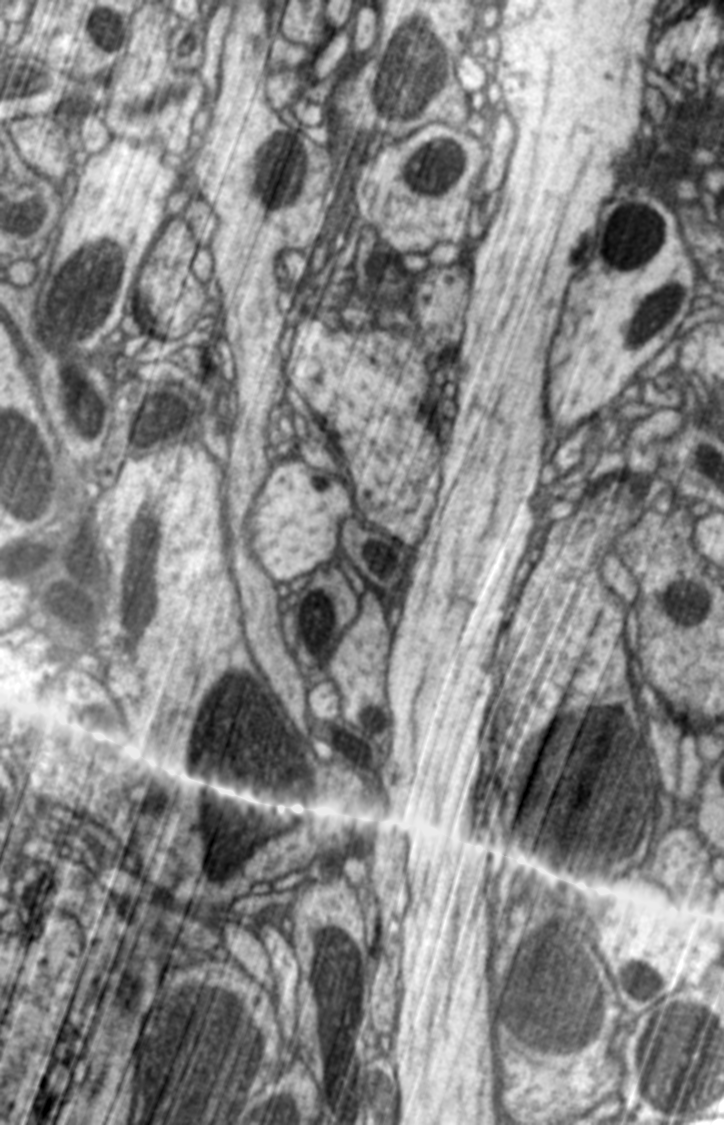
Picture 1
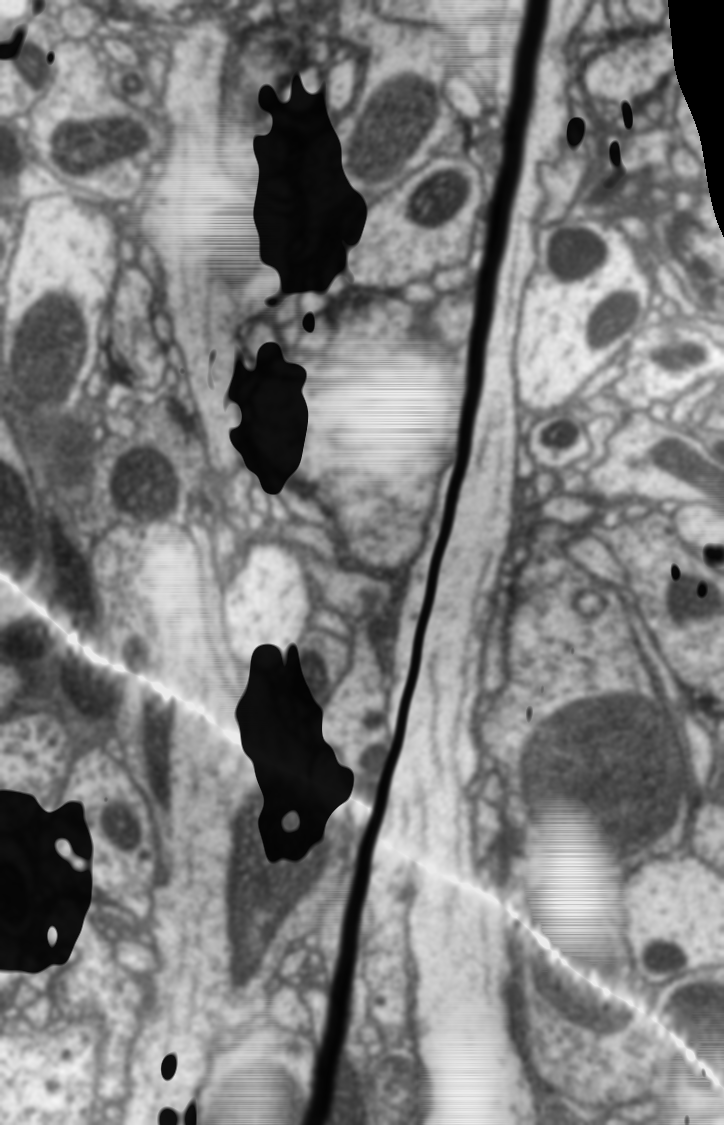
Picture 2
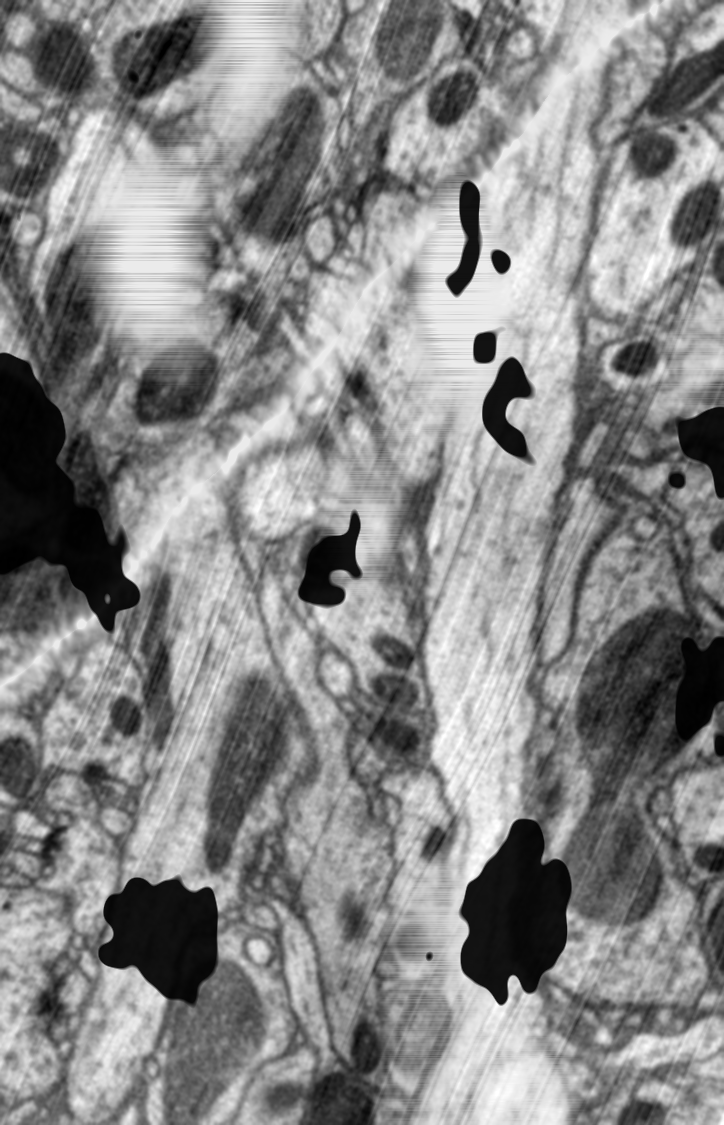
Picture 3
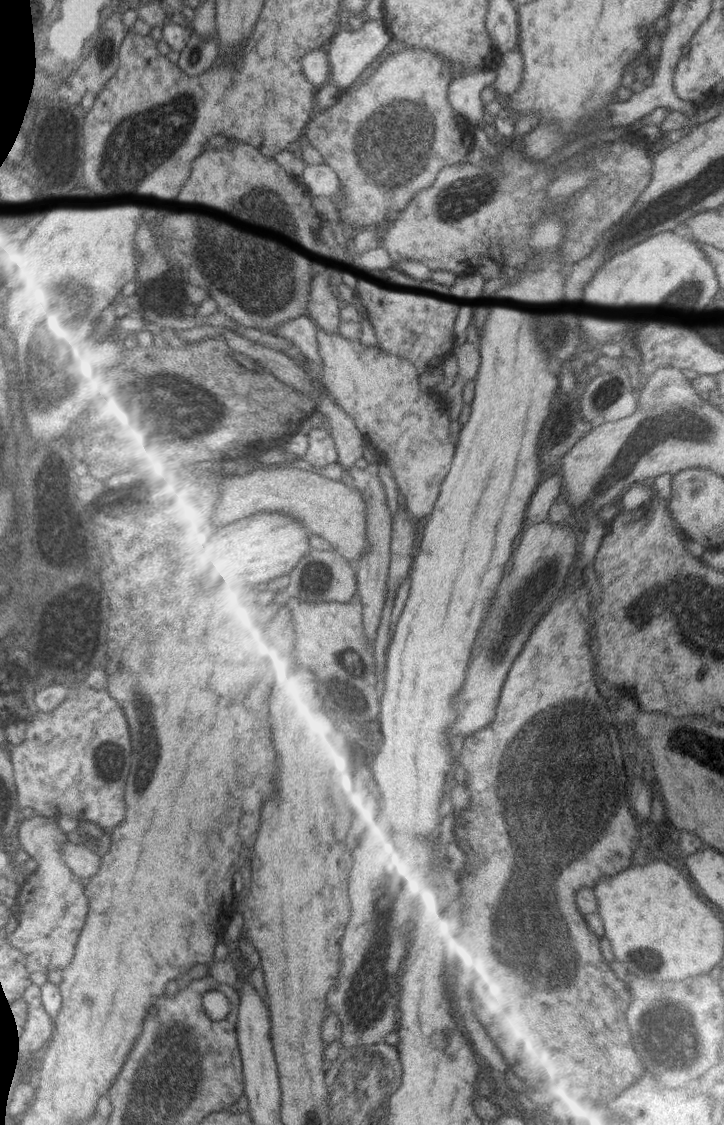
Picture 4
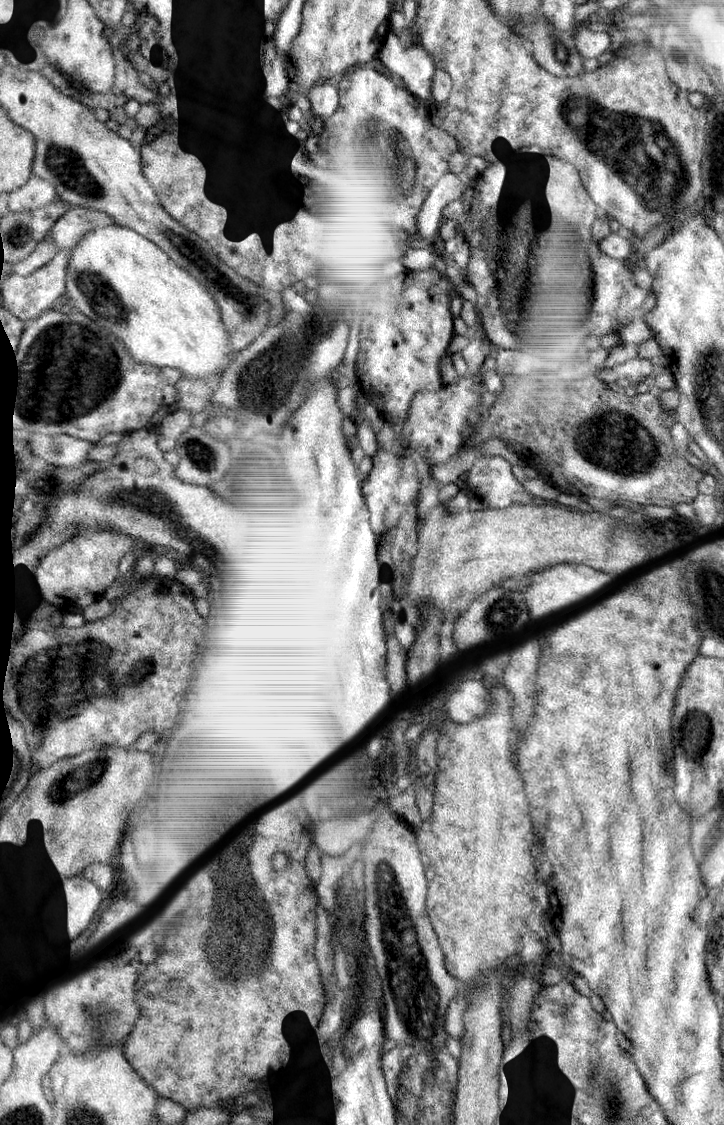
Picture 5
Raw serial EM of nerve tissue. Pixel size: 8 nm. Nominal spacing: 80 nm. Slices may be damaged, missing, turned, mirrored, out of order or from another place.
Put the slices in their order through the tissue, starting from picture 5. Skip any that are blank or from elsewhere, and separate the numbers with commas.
5, 4, 3, 2, 1

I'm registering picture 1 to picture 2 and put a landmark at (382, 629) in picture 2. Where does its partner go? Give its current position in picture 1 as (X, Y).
(385, 588)

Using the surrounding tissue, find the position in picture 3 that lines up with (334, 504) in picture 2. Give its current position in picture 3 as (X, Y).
(371, 398)

